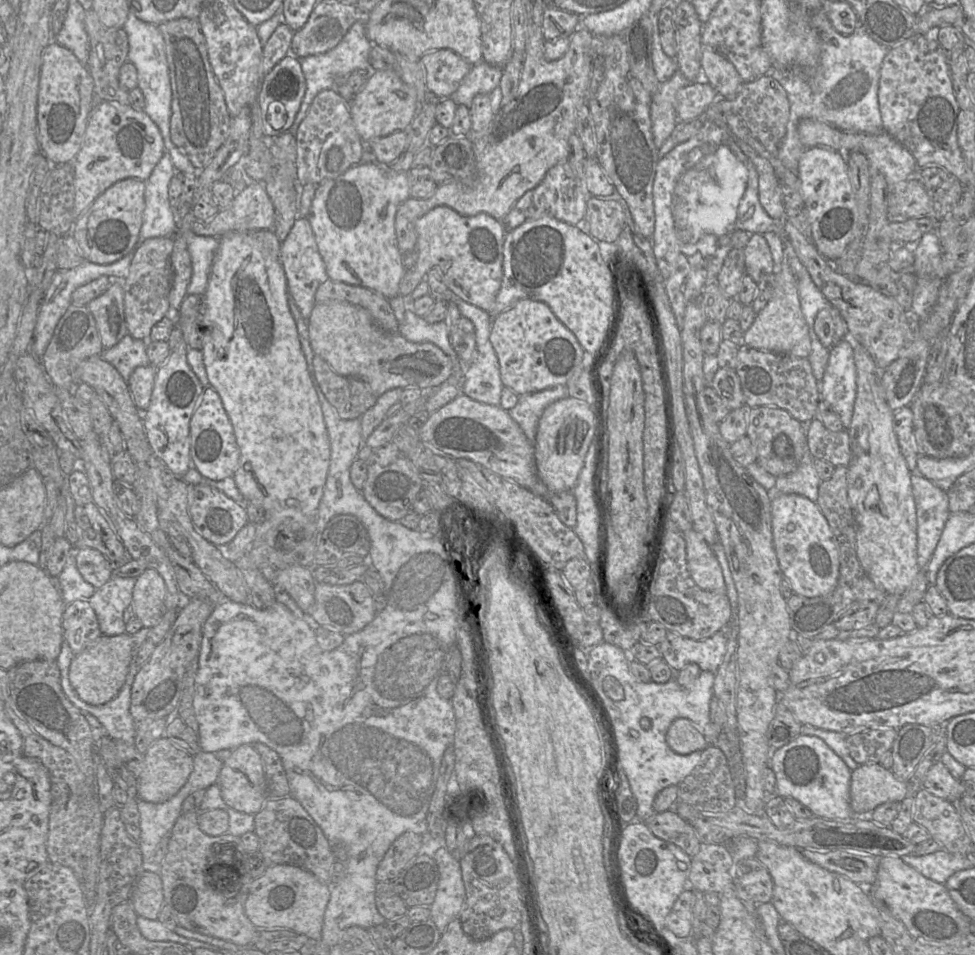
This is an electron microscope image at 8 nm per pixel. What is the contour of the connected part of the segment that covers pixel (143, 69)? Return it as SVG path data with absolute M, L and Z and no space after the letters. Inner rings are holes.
M130 11L122 28L128 37L127 61L133 63L137 69L137 87L140 88L144 97L143 111L158 127L163 138L165 151L170 155L176 172L197 175L199 170L192 165L187 156L173 144L170 138L172 91L165 55L165 43L161 32L157 25L138 19Z

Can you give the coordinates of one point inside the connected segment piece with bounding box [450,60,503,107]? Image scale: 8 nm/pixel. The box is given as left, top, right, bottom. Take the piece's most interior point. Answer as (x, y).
(483, 78)

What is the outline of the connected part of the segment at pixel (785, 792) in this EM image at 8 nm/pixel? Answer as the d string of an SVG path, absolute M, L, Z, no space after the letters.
M800 734L788 744L771 751L770 767L777 782L775 795L798 800L816 817L831 820L855 817L856 814L850 806L852 770L819 737Z

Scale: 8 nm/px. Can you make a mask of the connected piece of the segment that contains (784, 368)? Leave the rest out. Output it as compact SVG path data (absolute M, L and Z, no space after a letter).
M738 345L736 373L748 408L774 406L786 410L801 423L809 423L816 415L820 400L816 381L807 358L797 358L748 346Z

